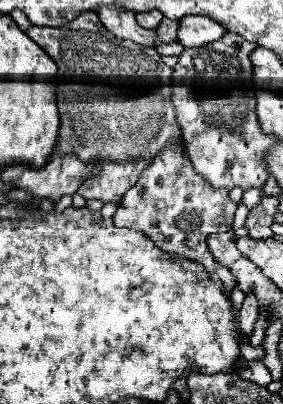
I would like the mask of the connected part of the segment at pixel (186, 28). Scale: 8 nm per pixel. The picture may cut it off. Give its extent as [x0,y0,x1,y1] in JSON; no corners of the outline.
[178,16,226,48]

